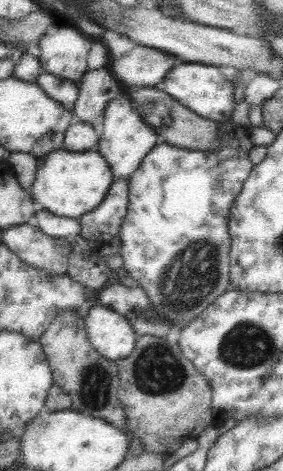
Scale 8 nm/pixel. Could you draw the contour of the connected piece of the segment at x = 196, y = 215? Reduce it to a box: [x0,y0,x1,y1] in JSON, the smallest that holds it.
[118,120,254,330]

